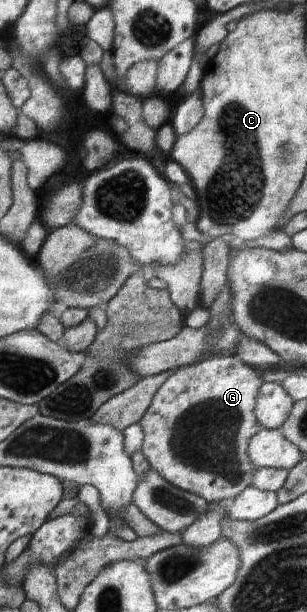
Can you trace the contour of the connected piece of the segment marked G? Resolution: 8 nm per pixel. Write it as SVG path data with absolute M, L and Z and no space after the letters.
M237 355L214 356L178 369L158 388L147 415L140 420L143 431L142 452L150 469L164 476L170 484L204 498L208 502L232 503L247 487L251 487L256 466L248 456L248 442L260 430L255 414L256 400L263 387L262 375L243 364Z

